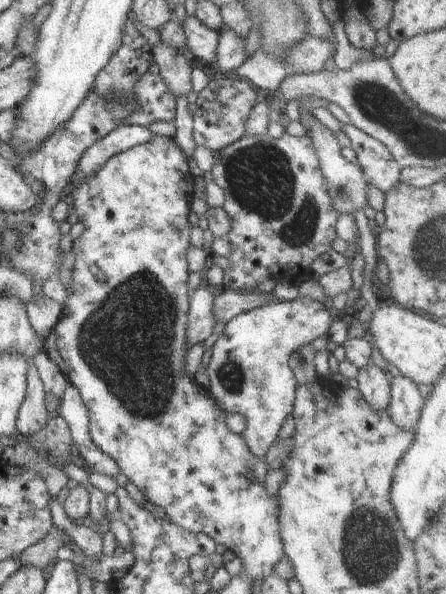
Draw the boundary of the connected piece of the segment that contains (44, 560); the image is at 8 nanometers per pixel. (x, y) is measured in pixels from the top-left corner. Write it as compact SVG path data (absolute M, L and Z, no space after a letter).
M54 527L40 542L21 552L19 563L40 569L47 576L58 560L55 552L64 546L62 533L66 533L63 528Z

